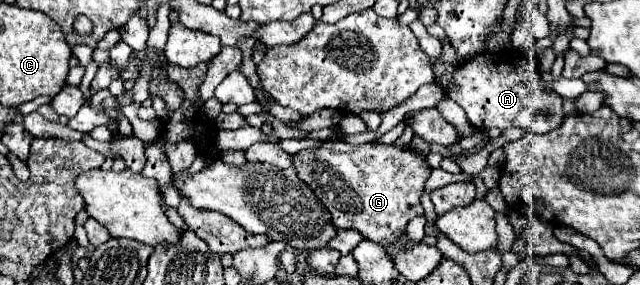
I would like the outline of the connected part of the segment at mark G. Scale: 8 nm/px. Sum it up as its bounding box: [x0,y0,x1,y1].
[292,141,430,247]

